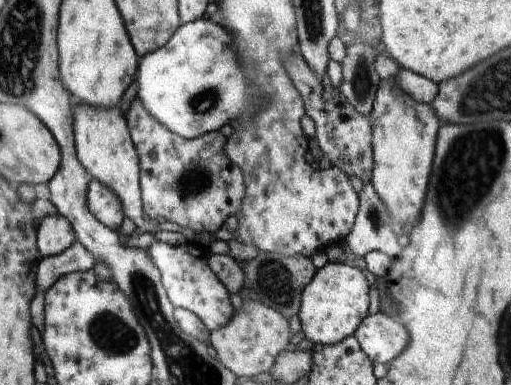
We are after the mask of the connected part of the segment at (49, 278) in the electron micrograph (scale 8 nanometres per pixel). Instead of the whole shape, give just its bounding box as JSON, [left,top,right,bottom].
[37,241,95,294]

